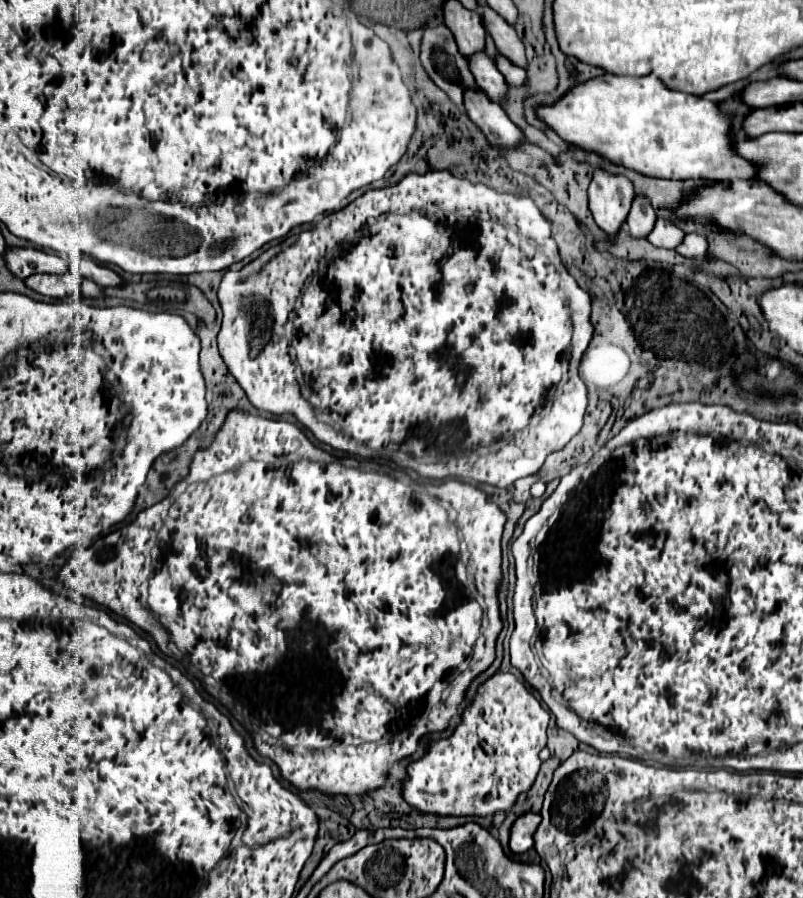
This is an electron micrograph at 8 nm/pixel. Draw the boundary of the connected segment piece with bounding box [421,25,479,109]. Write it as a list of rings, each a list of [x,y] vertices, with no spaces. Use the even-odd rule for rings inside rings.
[[[445,25],[425,29],[423,43],[421,43],[421,63],[423,63],[425,71],[429,73],[429,77],[435,81],[435,85],[439,89],[443,89],[459,109],[463,109],[465,89],[479,89],[475,83],[475,77],[469,69],[469,61],[457,51],[457,43],[453,39],[453,33],[449,29],[445,29]]]

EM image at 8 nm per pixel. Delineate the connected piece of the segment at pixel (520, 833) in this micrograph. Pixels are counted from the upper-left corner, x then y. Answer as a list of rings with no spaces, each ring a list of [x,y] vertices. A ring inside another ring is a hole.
[[[527,813],[513,823],[511,841],[509,841],[509,847],[513,853],[525,853],[535,845],[533,835],[535,835],[539,823],[541,823],[541,815],[537,815],[537,813]]]

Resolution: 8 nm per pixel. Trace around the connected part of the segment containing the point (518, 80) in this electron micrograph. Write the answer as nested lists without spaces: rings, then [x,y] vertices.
[[[497,57],[497,69],[503,73],[503,77],[505,77],[505,81],[511,85],[511,87],[521,87],[521,85],[525,85],[529,79],[527,79],[527,75],[525,75],[525,69],[521,69],[521,67],[515,67],[509,59],[505,59],[505,57]]]

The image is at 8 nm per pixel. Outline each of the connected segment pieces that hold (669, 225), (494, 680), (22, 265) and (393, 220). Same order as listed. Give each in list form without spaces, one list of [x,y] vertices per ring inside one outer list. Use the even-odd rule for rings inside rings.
[[[657,219],[653,231],[647,235],[647,241],[653,243],[655,247],[663,249],[675,249],[683,241],[685,233],[677,227],[675,221],[671,219]]]
[[[497,671],[479,685],[453,735],[429,741],[427,753],[407,765],[407,777],[401,781],[403,799],[425,815],[493,817],[499,811],[509,813],[519,795],[533,787],[541,769],[539,751],[547,747],[549,719],[551,715],[513,673]]]
[[[7,247],[3,253],[3,259],[7,269],[19,279],[25,279],[33,273],[65,273],[67,271],[67,261],[33,247]]]
[[[427,171],[423,175],[407,175],[403,177],[397,185],[391,185],[391,187],[385,187],[385,189],[373,189],[373,191],[367,191],[365,195],[361,195],[359,199],[355,199],[351,205],[347,205],[345,209],[337,211],[337,213],[331,213],[327,217],[323,217],[311,231],[303,231],[297,241],[287,247],[285,251],[281,251],[277,257],[273,257],[269,263],[265,263],[261,269],[257,269],[257,273],[253,273],[253,277],[237,277],[235,271],[227,271],[221,285],[219,285],[219,291],[217,291],[217,297],[219,297],[219,303],[221,303],[221,309],[223,309],[223,323],[221,323],[221,331],[219,331],[219,353],[225,361],[225,365],[229,367],[231,375],[237,379],[237,383],[241,385],[241,389],[247,393],[249,401],[261,409],[261,411],[267,411],[267,413],[273,413],[273,415],[283,415],[283,413],[291,413],[297,417],[299,423],[303,423],[321,443],[327,443],[331,445],[333,449],[339,449],[339,451],[345,451],[345,453],[351,453],[351,455],[359,455],[359,457],[383,457],[383,459],[391,459],[395,465],[403,467],[403,469],[413,469],[417,471],[421,477],[429,477],[429,479],[447,479],[447,477],[459,477],[459,479],[471,479],[471,481],[477,481],[477,483],[487,483],[487,485],[493,485],[493,487],[509,487],[511,483],[515,483],[517,479],[521,477],[527,477],[527,475],[533,475],[537,473],[547,455],[553,453],[553,451],[559,451],[563,449],[583,427],[583,415],[587,411],[587,385],[581,381],[579,377],[579,361],[591,341],[591,335],[593,335],[593,325],[591,325],[591,293],[583,287],[579,287],[579,283],[575,281],[573,275],[569,275],[569,271],[565,269],[563,261],[561,261],[561,255],[559,255],[559,249],[553,249],[553,261],[557,261],[557,271],[555,271],[555,265],[551,263],[551,259],[537,247],[537,245],[549,245],[549,241],[545,241],[545,237],[549,237],[549,241],[553,241],[553,235],[551,235],[551,221],[541,213],[541,209],[533,203],[533,199],[529,197],[523,197],[523,195],[513,195],[513,193],[499,193],[491,187],[487,187],[485,183],[471,183],[469,179],[459,179],[455,175],[451,175],[449,171]],[[223,285],[233,285],[233,291],[227,291],[227,287]],[[565,295],[569,297],[569,305],[573,305],[573,321],[571,321],[571,307],[565,303]],[[293,313],[293,319],[291,319],[291,339],[285,331],[285,325],[289,321],[289,315]],[[571,335],[573,335],[573,361],[569,361],[569,347],[571,347]],[[289,347],[295,349],[295,355],[289,355]],[[558,385],[563,386],[561,393],[556,394],[555,387]]]

